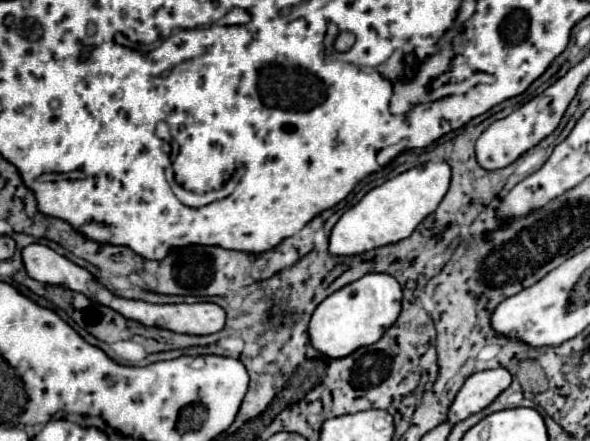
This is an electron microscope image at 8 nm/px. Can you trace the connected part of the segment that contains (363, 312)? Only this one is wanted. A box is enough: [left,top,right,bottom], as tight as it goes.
[309,273,401,359]

